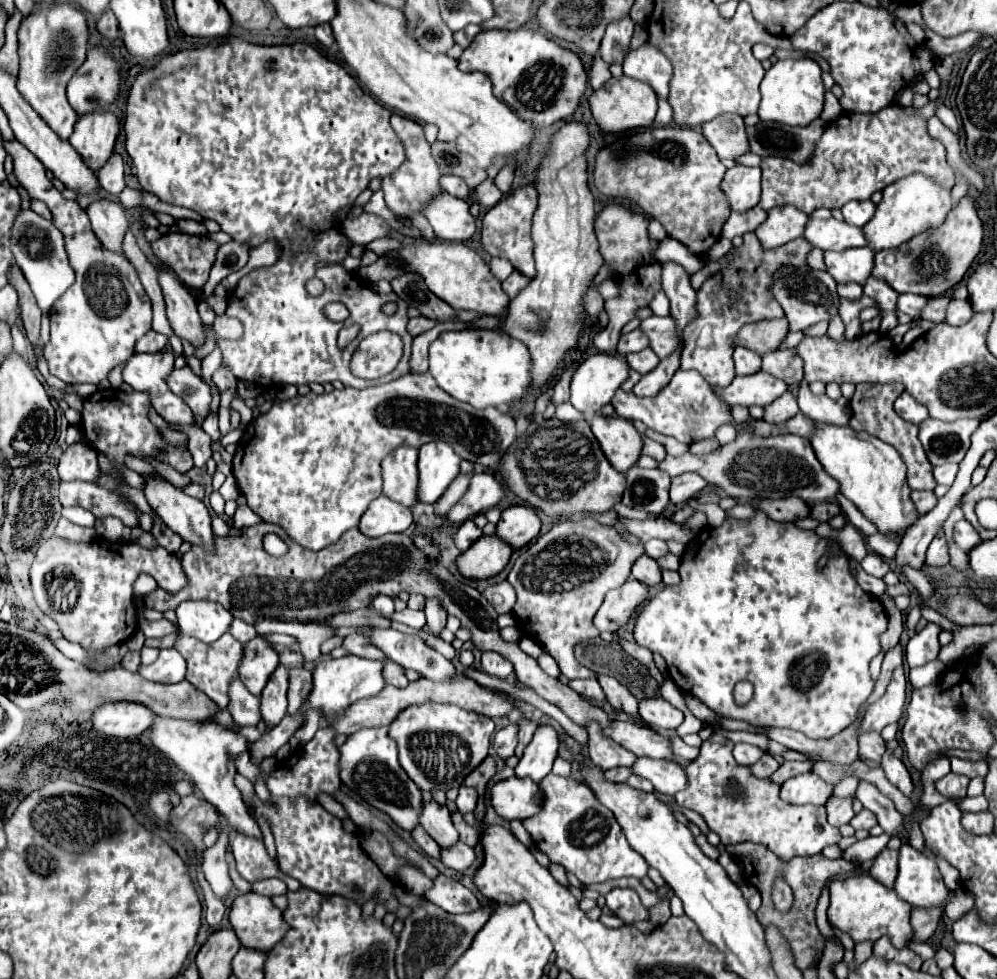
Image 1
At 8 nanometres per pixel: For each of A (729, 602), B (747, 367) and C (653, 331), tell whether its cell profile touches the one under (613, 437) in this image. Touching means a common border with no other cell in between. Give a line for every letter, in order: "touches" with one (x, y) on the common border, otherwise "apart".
A: apart
B: apart
C: apart

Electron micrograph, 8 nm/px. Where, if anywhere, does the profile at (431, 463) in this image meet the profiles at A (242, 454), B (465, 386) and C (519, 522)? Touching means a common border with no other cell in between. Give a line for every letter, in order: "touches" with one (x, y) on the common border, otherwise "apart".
A: touches (446, 444)
B: apart
C: apart

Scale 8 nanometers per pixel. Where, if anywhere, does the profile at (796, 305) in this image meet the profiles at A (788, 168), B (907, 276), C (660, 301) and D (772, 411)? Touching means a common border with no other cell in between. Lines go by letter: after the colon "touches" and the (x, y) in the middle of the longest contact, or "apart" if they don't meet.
A: apart
B: apart
C: apart
D: apart

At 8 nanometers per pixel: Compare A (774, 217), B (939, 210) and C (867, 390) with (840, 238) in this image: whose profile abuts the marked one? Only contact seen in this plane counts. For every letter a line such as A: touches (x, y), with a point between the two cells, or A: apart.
A: touches (804, 226)
B: touches (864, 236)
C: apart

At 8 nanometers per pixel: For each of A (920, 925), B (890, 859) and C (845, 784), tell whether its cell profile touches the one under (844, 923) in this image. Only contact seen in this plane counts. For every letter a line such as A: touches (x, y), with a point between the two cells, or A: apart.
A: touches (910, 925)
B: touches (880, 882)
C: apart

